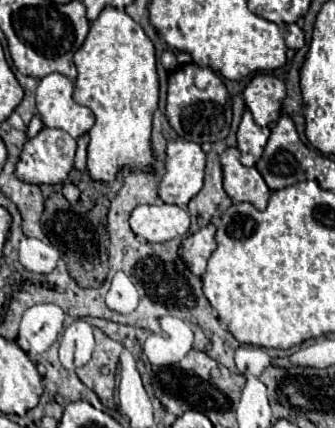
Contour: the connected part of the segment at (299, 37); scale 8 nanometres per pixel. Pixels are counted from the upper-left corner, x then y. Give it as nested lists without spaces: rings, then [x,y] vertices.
[[[295,23],[287,27],[287,31],[285,31],[285,43],[287,43],[289,49],[301,49],[303,47],[303,43],[305,43],[303,31]]]

